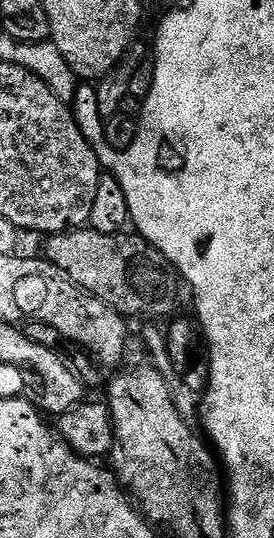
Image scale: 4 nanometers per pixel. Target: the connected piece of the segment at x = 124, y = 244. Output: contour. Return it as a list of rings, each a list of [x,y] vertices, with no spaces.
[[[90,228],[67,230],[46,239],[48,262],[67,273],[88,294],[109,304],[118,314],[134,320],[170,319],[179,302],[181,279],[175,265],[138,233],[102,234]]]

